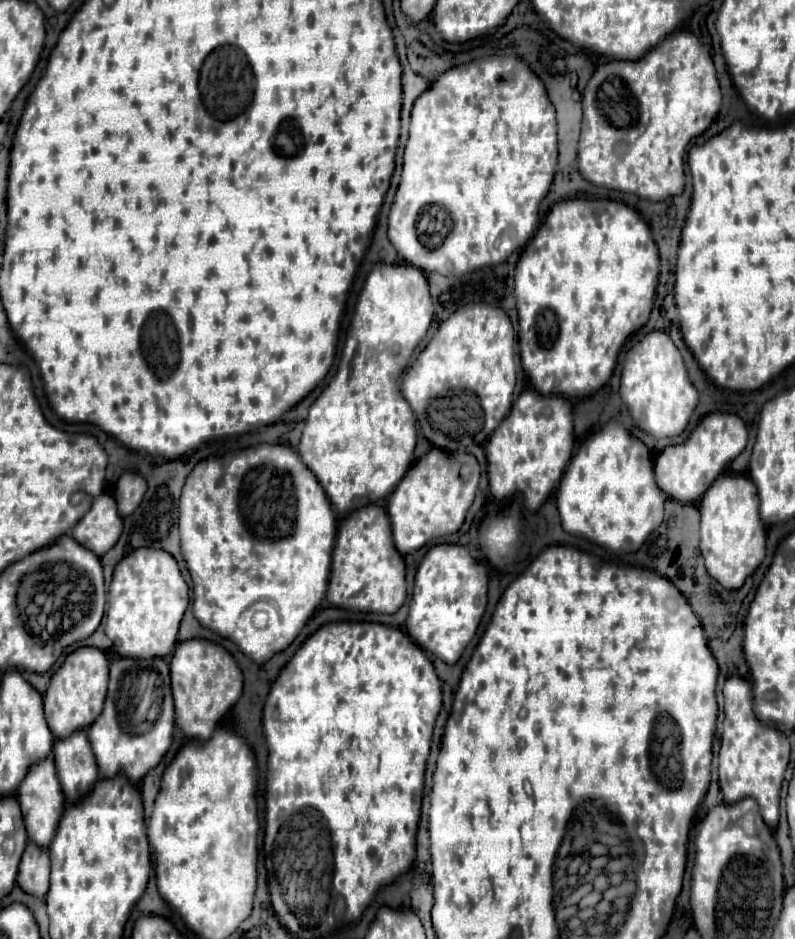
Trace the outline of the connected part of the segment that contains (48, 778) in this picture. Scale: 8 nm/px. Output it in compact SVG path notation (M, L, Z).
M44 757L42 761L36 761L34 765L30 765L26 777L22 779L22 783L16 791L16 797L18 797L20 807L22 807L28 839L38 841L38 845L48 847L52 837L54 837L54 829L58 827L58 821L62 817L62 811L64 811L64 793L62 793L52 757Z

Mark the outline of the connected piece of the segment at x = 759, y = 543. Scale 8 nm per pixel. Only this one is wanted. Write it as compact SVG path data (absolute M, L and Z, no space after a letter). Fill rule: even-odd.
M722 473L702 495L700 503L700 553L708 573L726 589L740 589L766 555L766 529L758 517L758 489L740 473Z

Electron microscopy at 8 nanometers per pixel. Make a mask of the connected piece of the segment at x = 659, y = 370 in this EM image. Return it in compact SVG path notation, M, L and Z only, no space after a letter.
M666 331L646 333L626 351L620 397L628 405L634 423L652 437L674 437L686 429L698 403L698 391L686 373L678 347L672 343Z

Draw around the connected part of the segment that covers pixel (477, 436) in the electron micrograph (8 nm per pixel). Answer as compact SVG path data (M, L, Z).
M474 303L456 309L406 371L402 393L416 413L426 439L450 453L470 443L484 445L512 407L516 383L514 327L494 305Z

